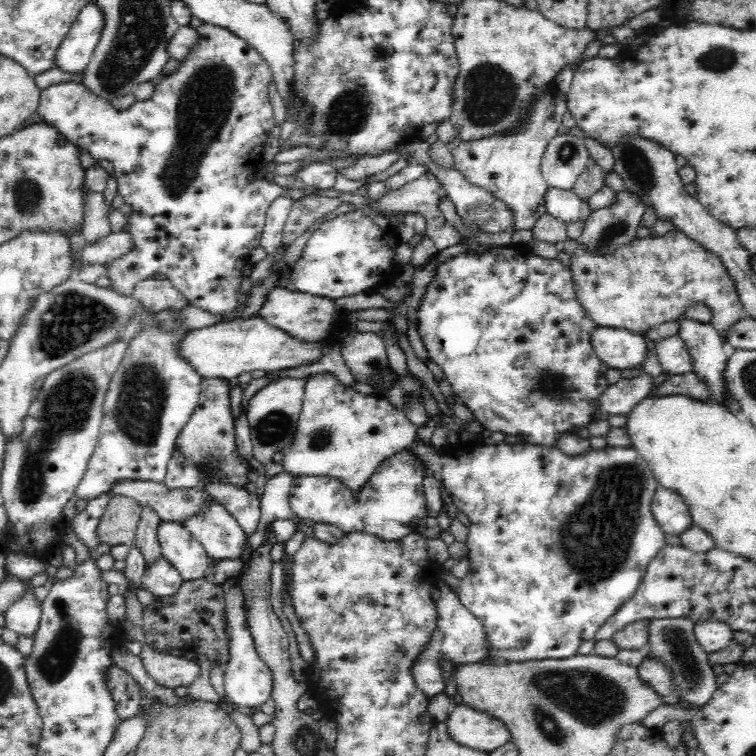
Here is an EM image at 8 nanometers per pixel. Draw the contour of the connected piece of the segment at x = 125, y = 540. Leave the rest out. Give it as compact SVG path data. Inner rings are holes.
M113 495L98 527L98 543L107 544L110 548L118 545L133 545L142 506L122 495Z

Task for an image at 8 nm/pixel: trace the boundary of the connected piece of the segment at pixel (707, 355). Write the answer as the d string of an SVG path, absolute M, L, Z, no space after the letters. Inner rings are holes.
M683 314L676 320L678 321L678 337L682 338L688 352L691 354L693 360L693 371L710 390L710 396L713 397L713 402L721 403L722 396L724 396L723 378L724 366L728 356L722 350L723 340L720 338L718 331L711 325L710 322L698 322L685 318Z

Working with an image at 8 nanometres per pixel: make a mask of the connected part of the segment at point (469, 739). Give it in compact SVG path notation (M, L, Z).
M463 702L449 710L444 723L450 739L482 752L500 748L511 737L502 721Z

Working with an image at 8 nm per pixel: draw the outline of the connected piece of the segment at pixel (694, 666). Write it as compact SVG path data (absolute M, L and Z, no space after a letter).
M650 618L648 626L648 657L660 659L670 671L670 681L674 683L676 695L687 706L704 706L718 685L716 675L709 663L709 653L699 644L695 636L694 622L688 618Z

